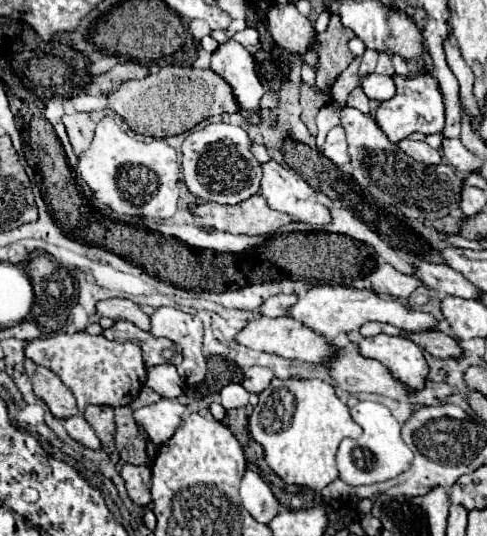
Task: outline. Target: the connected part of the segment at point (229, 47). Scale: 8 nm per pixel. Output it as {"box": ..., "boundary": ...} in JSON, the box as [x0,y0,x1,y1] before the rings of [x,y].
{"box":[210,39,264,123],"boundary":[[[228,39],[212,53],[210,69],[224,77],[236,95],[240,107],[244,107],[250,123],[258,123],[258,103],[264,95],[264,87],[254,69],[254,57],[238,41]]]}

